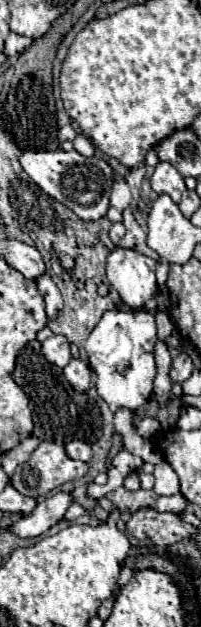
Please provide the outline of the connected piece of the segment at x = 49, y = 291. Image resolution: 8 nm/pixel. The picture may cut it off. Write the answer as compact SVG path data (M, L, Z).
M43 274L41 278L37 278L37 286L39 286L39 292L45 300L45 312L47 312L47 318L53 320L57 318L59 310L63 308L63 298L55 286L55 282L51 280L49 274Z

